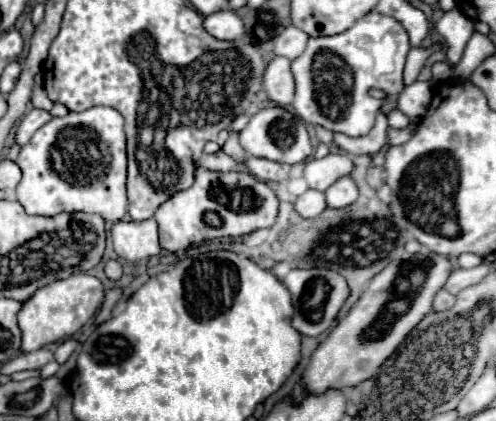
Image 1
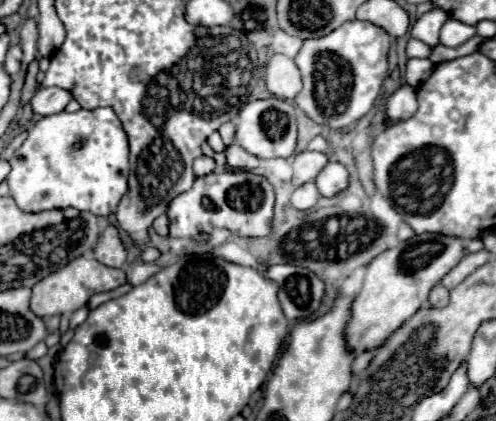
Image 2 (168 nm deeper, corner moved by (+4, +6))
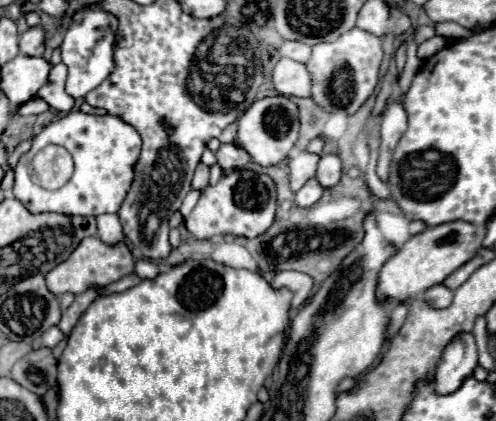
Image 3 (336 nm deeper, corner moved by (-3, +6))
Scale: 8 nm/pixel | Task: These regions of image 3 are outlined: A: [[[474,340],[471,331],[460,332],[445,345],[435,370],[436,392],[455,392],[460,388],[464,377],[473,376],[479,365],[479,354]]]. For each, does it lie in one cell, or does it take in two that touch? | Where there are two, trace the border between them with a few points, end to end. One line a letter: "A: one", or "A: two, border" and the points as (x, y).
A: one

